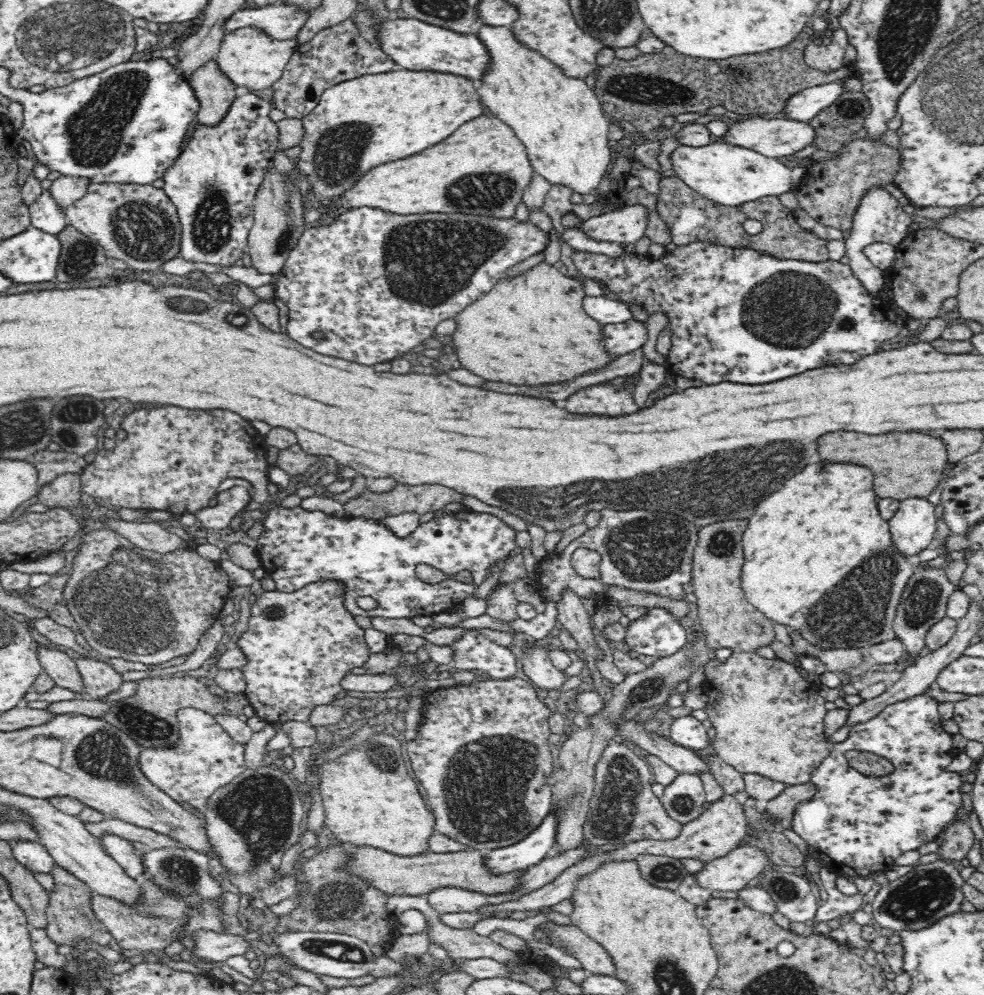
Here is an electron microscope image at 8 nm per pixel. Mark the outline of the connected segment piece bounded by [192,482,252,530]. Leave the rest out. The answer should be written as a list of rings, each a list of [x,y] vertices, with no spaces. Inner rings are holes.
[[[239,482],[234,487],[220,493],[215,507],[203,506],[195,510],[192,515],[204,529],[229,528],[230,520],[237,512],[245,510],[251,499],[251,489],[245,483]]]

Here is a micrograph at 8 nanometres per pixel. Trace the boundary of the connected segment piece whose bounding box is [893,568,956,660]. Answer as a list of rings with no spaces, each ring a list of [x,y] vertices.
[[[943,568],[928,571],[916,570],[915,574],[910,577],[898,603],[893,621],[896,637],[902,641],[905,653],[908,655],[906,660],[916,658],[924,650],[928,629],[946,617],[947,600],[955,590],[956,587],[946,577]]]

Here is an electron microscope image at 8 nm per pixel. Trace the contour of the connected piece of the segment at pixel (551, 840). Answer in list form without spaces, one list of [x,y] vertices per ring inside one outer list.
[[[552,802],[551,810],[546,814],[544,821],[522,840],[491,851],[482,850],[488,869],[492,869],[492,873],[510,873],[518,869],[526,870],[529,866],[538,864],[540,860],[548,857],[552,846],[556,844],[558,826],[559,814]]]

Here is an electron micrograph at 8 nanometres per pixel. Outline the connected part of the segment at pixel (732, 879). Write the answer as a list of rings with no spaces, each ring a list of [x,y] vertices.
[[[754,844],[741,845],[727,852],[723,857],[713,858],[703,863],[702,868],[695,872],[693,879],[698,886],[710,892],[739,892],[753,884],[758,873],[761,873],[766,866],[771,865],[769,858],[759,847]]]

